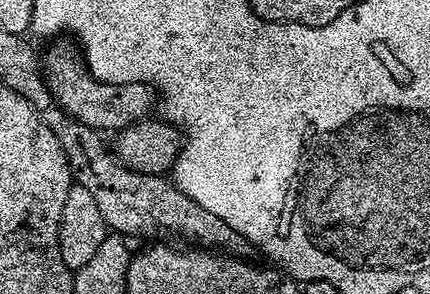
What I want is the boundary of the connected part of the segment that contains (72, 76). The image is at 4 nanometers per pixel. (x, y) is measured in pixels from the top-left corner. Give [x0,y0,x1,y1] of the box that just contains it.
[42,42,154,133]

